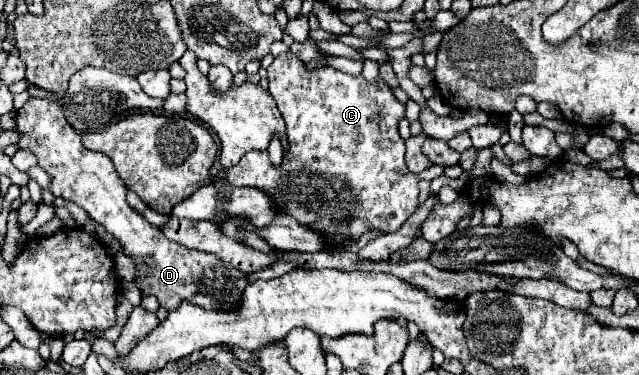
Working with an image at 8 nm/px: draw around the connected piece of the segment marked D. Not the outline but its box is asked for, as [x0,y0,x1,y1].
[17,97,247,311]

